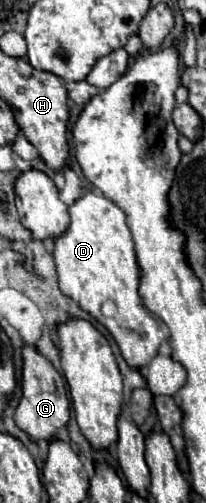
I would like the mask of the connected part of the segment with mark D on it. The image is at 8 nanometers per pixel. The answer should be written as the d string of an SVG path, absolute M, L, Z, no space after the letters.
M86 193L68 207L68 213L70 227L54 243L60 291L110 331L124 361L132 369L142 369L156 357L158 347L170 339L170 331L166 323L144 305L138 293L142 273L126 217L118 205L98 193Z

